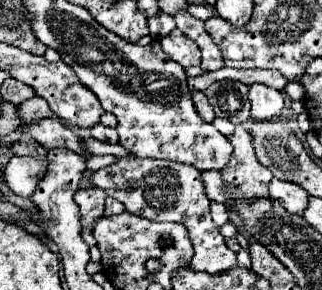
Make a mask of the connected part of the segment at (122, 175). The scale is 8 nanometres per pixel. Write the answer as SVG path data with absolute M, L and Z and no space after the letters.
M126 154L122 158L116 158L114 164L92 172L90 184L102 188L106 196L120 200L130 214L156 222L182 222L188 228L190 240L194 244L194 258L190 262L190 268L208 274L222 274L238 266L236 252L226 246L226 240L210 218L210 200L206 196L202 172L198 172L194 166L152 158L136 158L132 154Z

